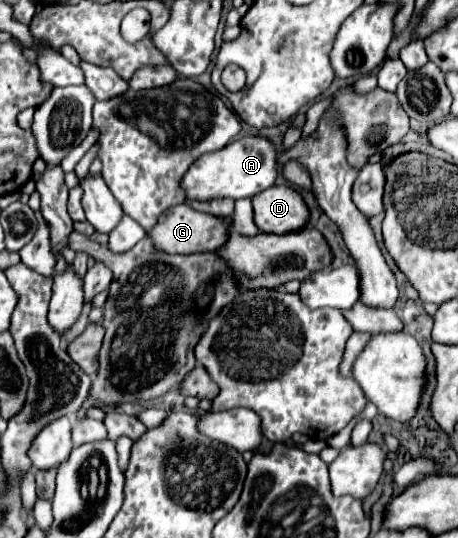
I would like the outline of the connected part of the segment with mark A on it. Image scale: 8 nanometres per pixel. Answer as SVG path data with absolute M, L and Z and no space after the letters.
M243 137L227 147L201 155L183 175L183 191L187 199L195 201L211 201L211 199L243 199L253 197L275 183L277 167L275 167L275 145L265 137Z

